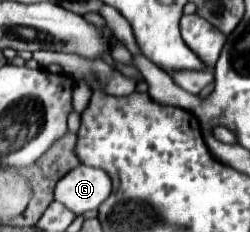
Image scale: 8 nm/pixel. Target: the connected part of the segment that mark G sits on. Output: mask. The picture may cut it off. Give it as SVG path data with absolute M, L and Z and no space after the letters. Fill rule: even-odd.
M80 164L56 184L54 198L74 214L84 214L88 210L98 210L110 192L112 180L104 170Z

